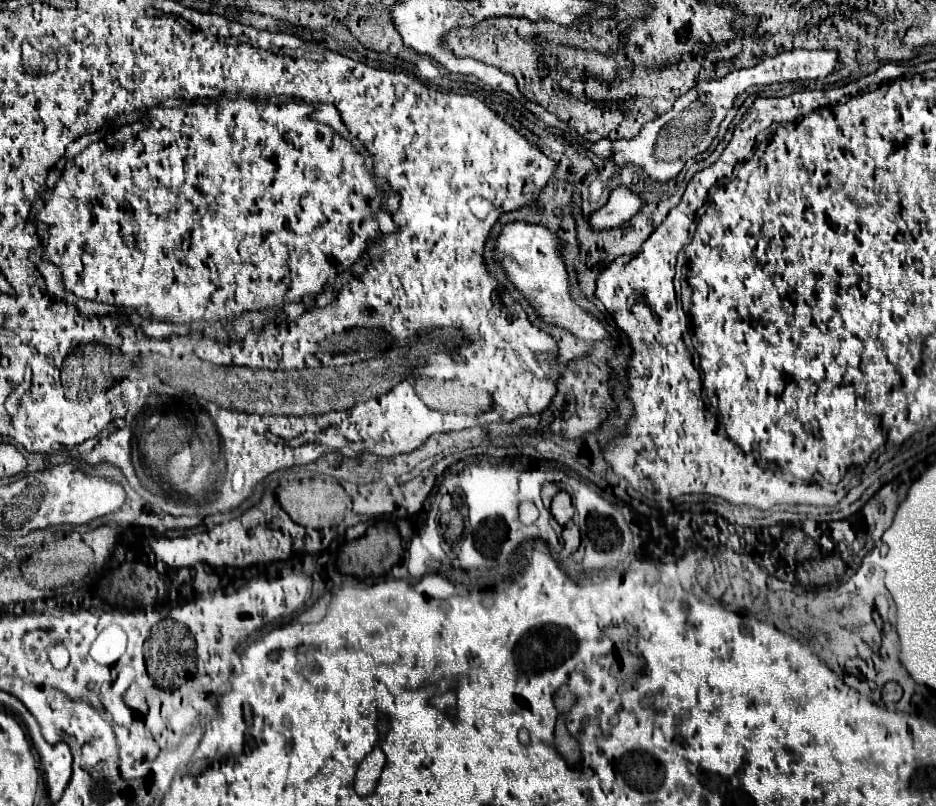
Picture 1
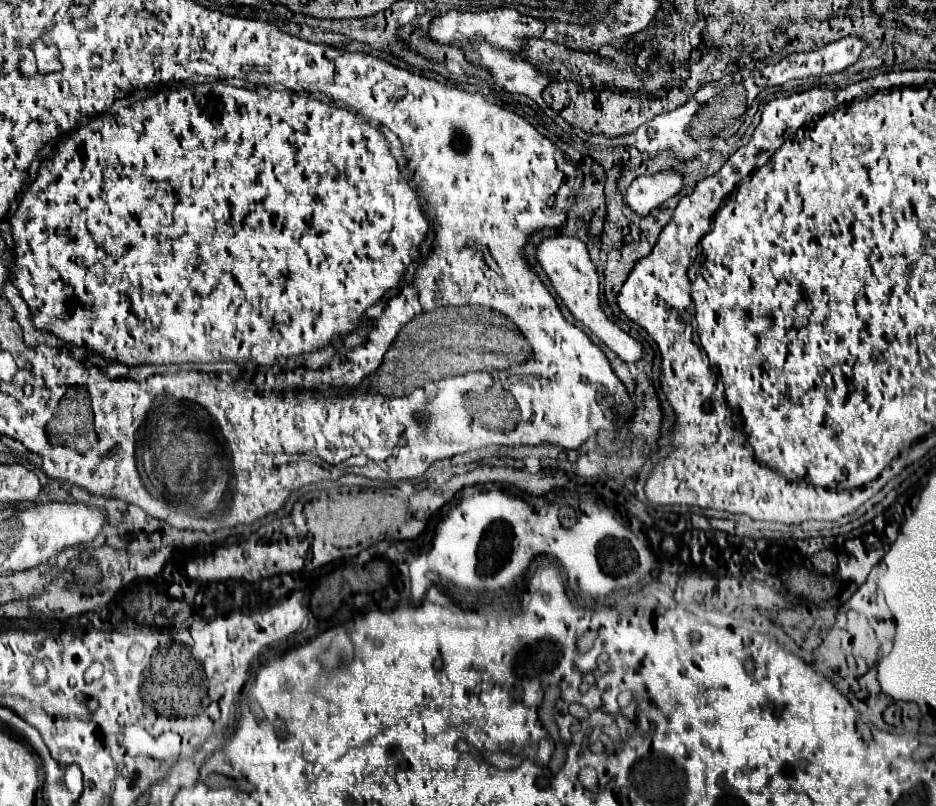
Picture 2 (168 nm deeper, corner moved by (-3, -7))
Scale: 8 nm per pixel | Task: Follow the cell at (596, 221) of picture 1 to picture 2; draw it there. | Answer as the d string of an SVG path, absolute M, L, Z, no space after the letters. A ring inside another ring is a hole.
M663 170L653 176L639 176L627 188L627 204L641 216L647 216L653 208L669 200L683 190L683 176L675 170Z

